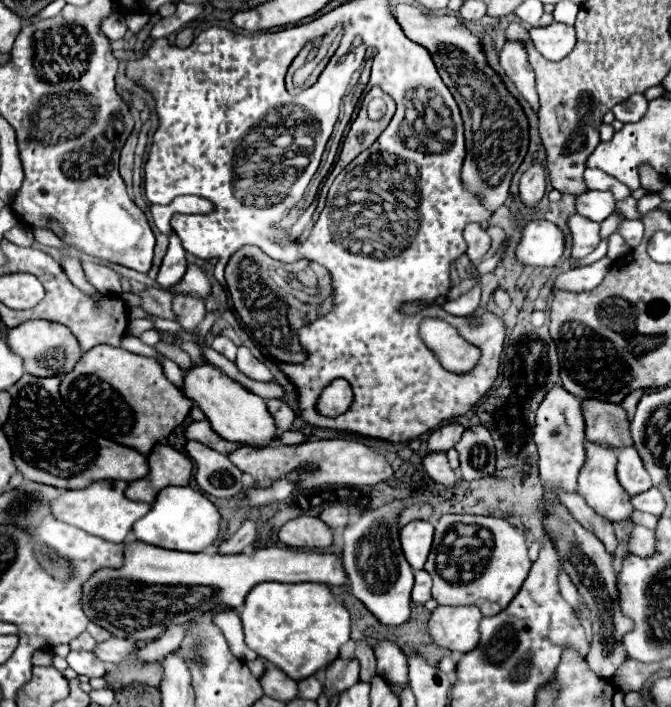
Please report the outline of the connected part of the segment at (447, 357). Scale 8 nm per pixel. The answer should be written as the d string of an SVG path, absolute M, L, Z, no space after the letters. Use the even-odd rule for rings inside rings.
M426 317L420 323L420 337L448 371L464 373L478 363L480 349L470 345L464 347L464 339L456 333L456 327L446 321Z

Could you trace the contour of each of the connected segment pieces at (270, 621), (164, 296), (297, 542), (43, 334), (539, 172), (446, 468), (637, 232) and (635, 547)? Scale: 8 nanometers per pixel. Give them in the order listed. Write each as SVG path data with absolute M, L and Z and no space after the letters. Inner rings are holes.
M260 583L248 593L240 619L244 625L248 647L256 651L258 657L274 663L294 681L302 681L318 673L320 669L326 669L338 657L340 645L344 645L350 639L350 613L340 601L336 601L330 587L324 583Z
M148 287L148 289L140 291L138 297L142 299L142 309L144 311L148 311L152 315L158 315L158 317L164 317L164 319L174 319L174 313L170 309L172 295L170 295L168 289Z
M304 515L288 521L280 529L278 539L296 549L326 549L332 545L332 529L318 517Z
M26 321L6 335L10 349L22 357L26 373L36 377L64 377L82 357L82 349L72 331L62 323L52 321Z
M538 163L538 165L532 165L520 179L520 201L526 205L526 207L534 207L540 203L540 199L544 197L546 193L546 171L544 167Z
M426 453L422 459L422 465L426 469L426 473L436 481L442 483L446 487L454 487L456 483L462 481L458 471L452 471L446 459L446 453Z
M620 221L618 223L618 233L624 237L626 245L630 245L632 249L642 241L642 233L644 233L644 225L640 221Z
M636 525L632 529L628 549L630 549L630 553L640 555L640 557L652 555L654 553L654 531L650 531L650 529L642 527L642 525Z

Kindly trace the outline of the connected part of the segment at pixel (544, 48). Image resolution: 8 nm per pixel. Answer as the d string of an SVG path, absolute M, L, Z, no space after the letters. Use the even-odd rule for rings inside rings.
M552 23L548 27L532 27L530 39L534 47L550 61L560 61L576 45L574 27L564 23Z

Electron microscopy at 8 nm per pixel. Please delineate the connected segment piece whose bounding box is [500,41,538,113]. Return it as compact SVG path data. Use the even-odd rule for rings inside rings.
M506 41L500 51L500 65L502 65L504 73L516 85L518 93L530 103L532 111L538 113L538 95L536 95L536 87L534 87L534 73L528 63L524 45L516 43L516 41Z

